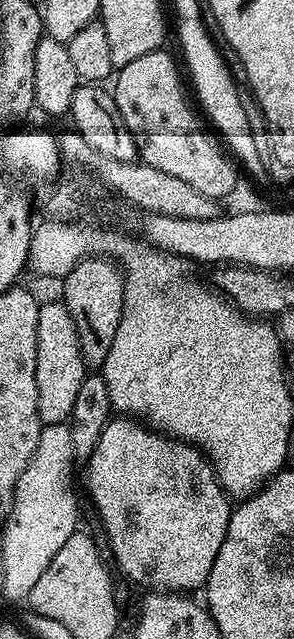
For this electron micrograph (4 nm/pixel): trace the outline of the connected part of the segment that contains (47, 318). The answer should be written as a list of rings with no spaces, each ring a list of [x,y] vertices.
[[[62,302],[40,304],[37,330],[38,414],[41,425],[63,424],[74,410],[74,400],[86,377],[78,330],[74,318]]]

